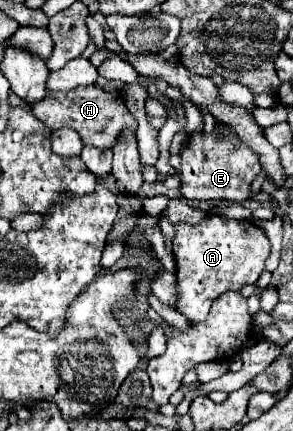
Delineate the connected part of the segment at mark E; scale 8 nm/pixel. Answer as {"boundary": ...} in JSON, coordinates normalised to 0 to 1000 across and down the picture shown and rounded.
{"boundary":[[[737,290],[737,299],[717,309],[689,304],[648,313],[635,341],[614,355],[614,369],[614,448],[655,466],[840,466],[853,457],[853,425],[887,401],[887,360],[805,313],[792,290]]]}

